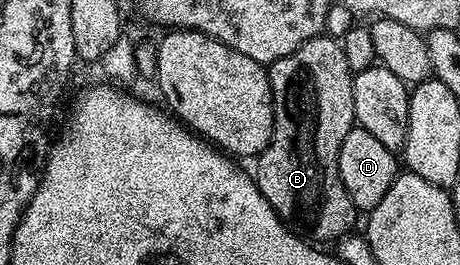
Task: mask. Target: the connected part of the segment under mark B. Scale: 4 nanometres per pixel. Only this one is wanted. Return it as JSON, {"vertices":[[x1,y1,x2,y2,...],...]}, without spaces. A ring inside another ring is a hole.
{"vertices":[[328,36,307,40,302,46,295,48,295,52,268,63,267,69,274,97,273,135,265,151,255,159,255,181,259,192,281,217,282,222,300,228,310,239,318,243,340,240,352,231,349,229,356,224,359,217,356,204,351,200,351,196,347,196,347,188,343,188,341,177,337,175,339,148,347,132,355,125,354,71,349,69,340,41],[292,82,310,82,317,98,281,98,292,92]]}

